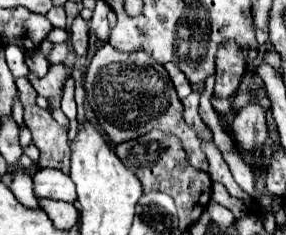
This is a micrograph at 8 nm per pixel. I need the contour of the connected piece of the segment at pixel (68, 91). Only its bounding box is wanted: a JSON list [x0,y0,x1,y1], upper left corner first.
[61,76,77,144]

